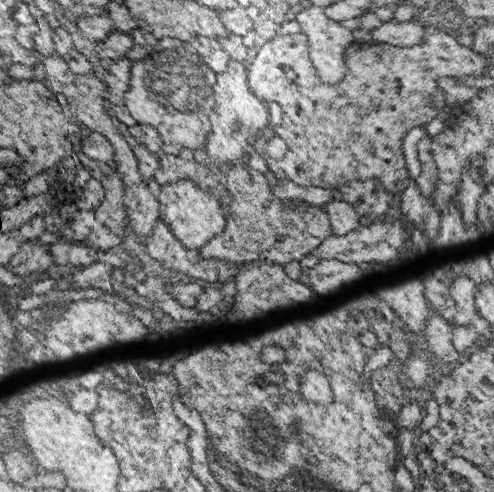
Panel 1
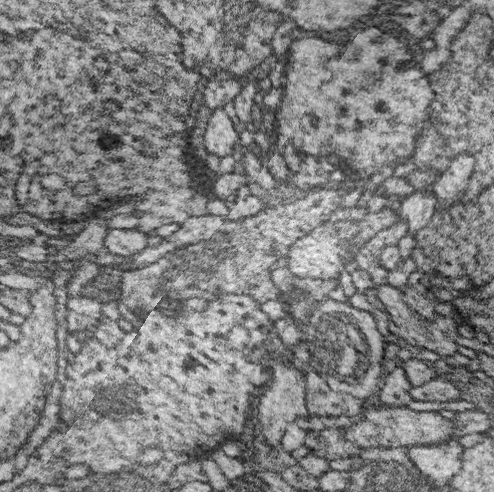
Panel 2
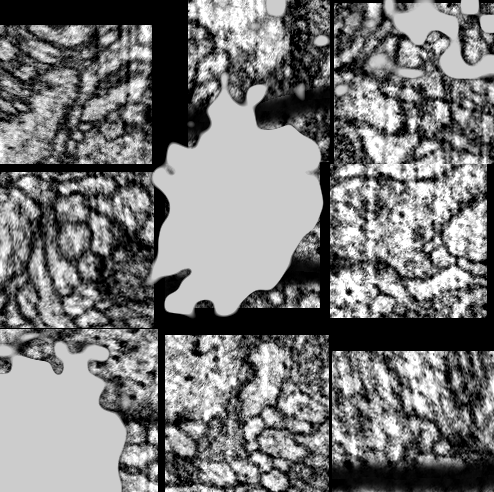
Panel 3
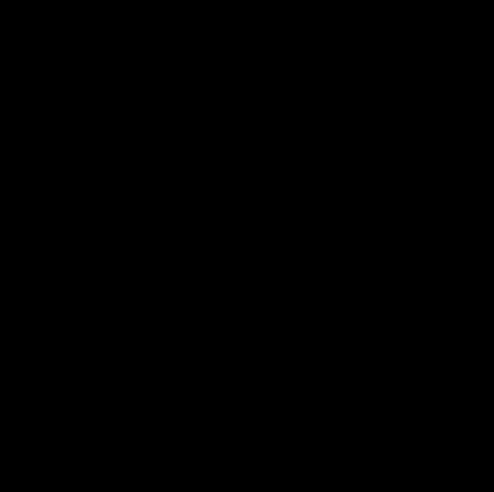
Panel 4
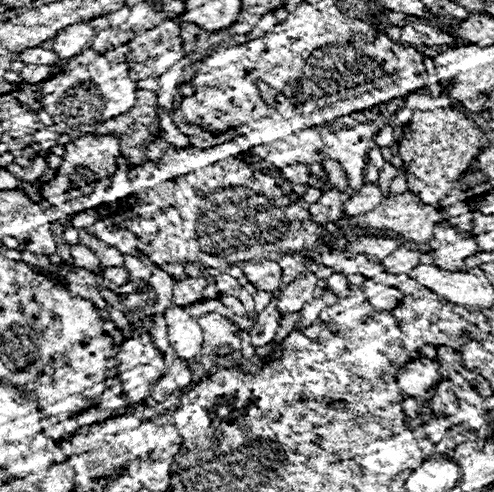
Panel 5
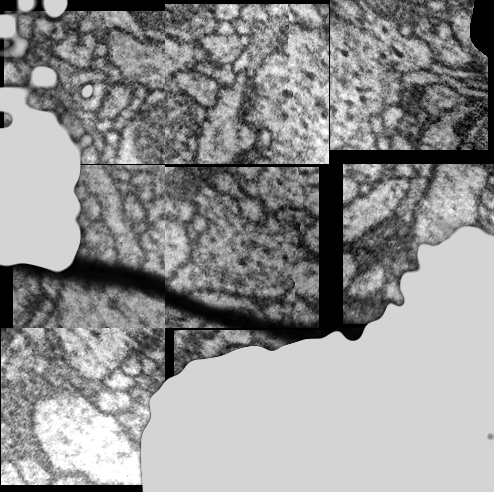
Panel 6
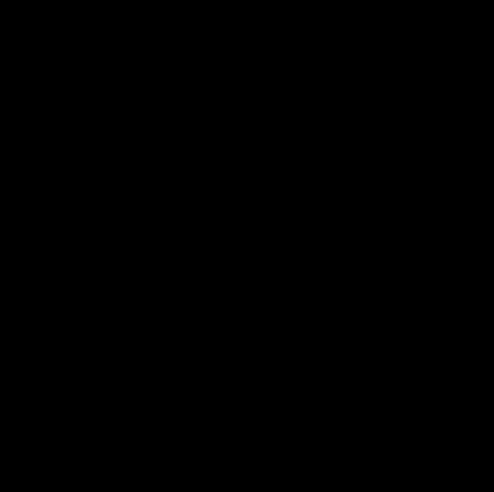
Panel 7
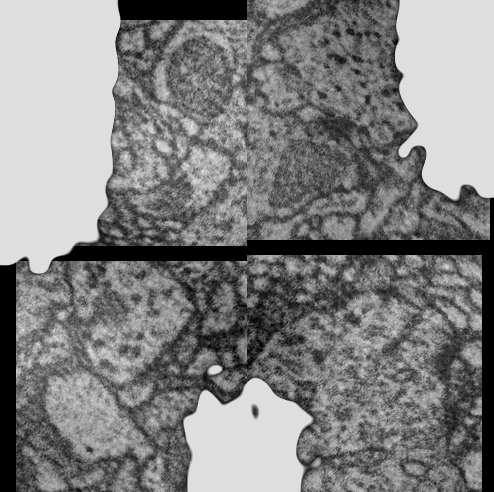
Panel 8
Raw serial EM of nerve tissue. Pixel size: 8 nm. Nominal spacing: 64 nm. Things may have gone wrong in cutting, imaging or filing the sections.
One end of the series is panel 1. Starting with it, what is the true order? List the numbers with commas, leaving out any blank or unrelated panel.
1, 6, 3, 2, 8, 5

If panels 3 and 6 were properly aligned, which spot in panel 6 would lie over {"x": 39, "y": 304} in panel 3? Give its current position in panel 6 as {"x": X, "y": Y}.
{"x": 121, "y": 201}

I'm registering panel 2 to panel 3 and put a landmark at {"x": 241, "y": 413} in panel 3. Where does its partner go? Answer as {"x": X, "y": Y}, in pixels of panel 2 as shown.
{"x": 275, "y": 419}

